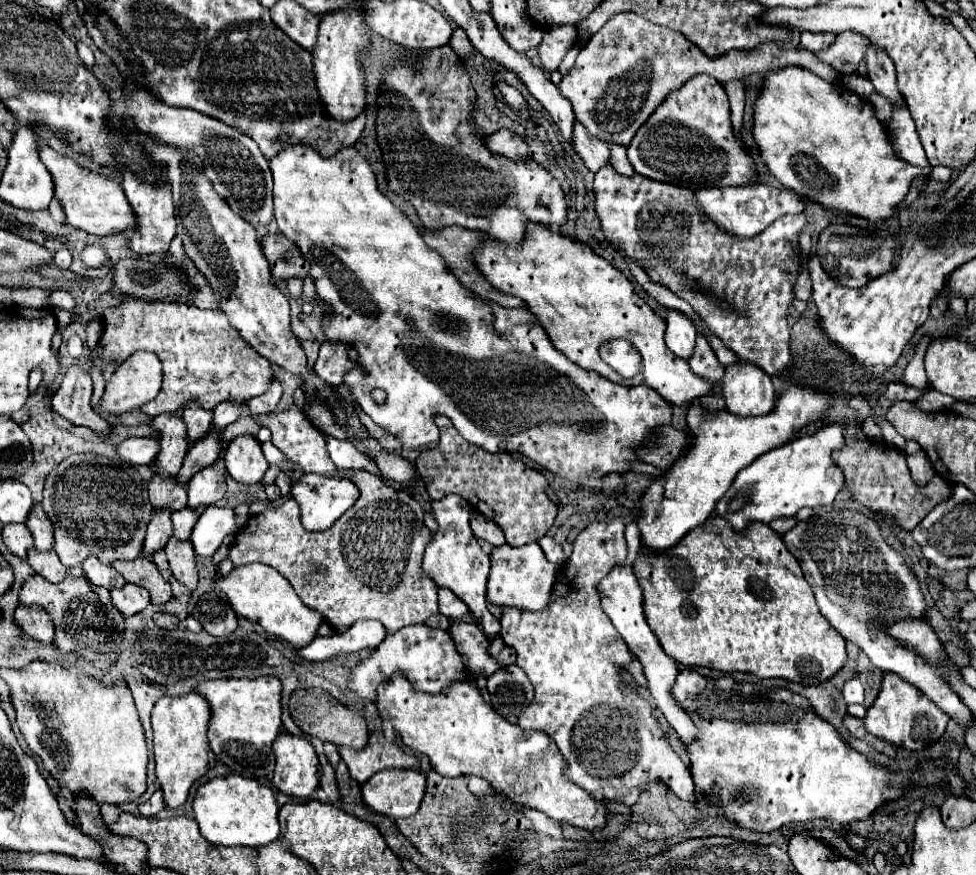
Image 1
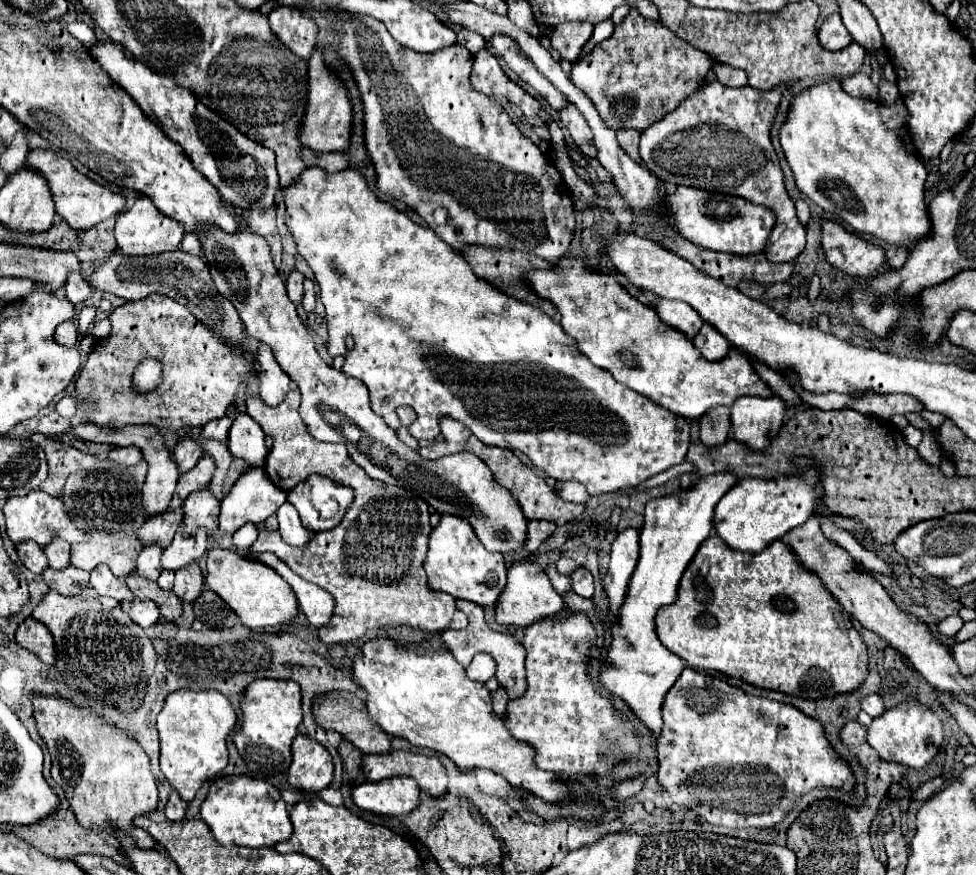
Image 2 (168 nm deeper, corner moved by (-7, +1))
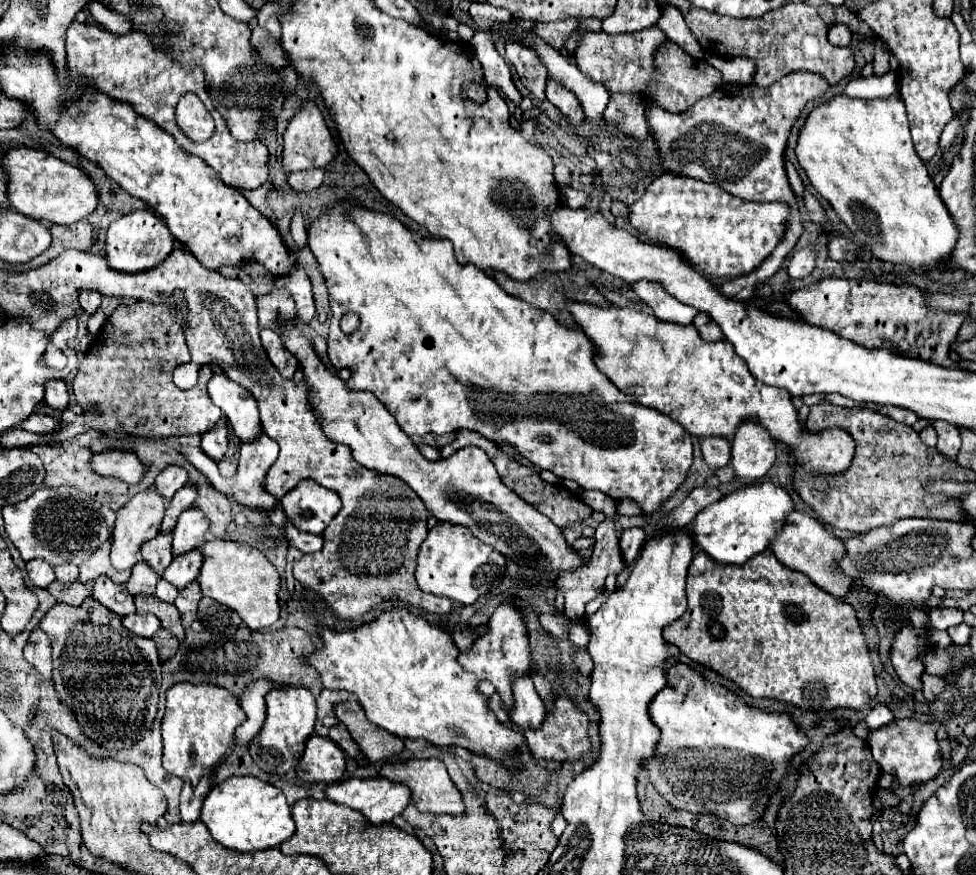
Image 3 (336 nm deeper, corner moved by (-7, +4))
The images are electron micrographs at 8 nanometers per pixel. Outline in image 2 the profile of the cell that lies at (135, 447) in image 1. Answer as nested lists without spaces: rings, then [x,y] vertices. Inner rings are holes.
[[[127,446],[127,448],[113,448],[107,458],[119,464],[125,464],[125,466],[135,466],[143,458],[143,454],[135,446]]]

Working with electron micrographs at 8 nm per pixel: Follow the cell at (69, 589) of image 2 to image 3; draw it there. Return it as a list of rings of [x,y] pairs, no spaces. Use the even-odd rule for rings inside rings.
[[[55,581],[53,585],[49,585],[47,591],[53,597],[57,597],[57,601],[63,601],[69,605],[81,605],[81,601],[91,593],[91,587],[93,587],[93,581],[87,581],[87,583],[75,581],[73,585],[61,585],[59,581]]]

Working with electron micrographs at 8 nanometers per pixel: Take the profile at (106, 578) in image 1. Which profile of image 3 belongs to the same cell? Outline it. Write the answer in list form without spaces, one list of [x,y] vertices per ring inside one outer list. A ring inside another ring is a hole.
[[[105,575],[97,577],[91,595],[99,603],[103,603],[109,611],[113,611],[113,613],[117,613],[121,617],[129,615],[129,613],[135,613],[133,595],[125,589],[125,585],[117,585],[109,577],[105,577]]]

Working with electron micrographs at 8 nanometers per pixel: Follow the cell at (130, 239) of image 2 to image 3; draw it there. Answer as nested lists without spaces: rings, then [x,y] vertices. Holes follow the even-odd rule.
[[[137,209],[121,219],[115,219],[107,229],[107,261],[117,271],[137,273],[153,269],[173,251],[173,235],[169,233],[165,221],[151,209]]]

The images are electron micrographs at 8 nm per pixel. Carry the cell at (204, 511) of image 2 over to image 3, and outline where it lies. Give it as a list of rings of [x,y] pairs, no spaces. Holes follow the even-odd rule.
[[[187,509],[181,513],[175,529],[173,529],[173,555],[191,551],[201,547],[207,541],[207,529],[209,529],[209,519],[201,509]]]

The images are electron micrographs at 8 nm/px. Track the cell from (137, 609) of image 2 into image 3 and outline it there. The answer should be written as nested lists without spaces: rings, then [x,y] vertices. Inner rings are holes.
[[[133,613],[129,617],[123,617],[123,625],[131,633],[137,633],[141,637],[153,637],[153,633],[161,627],[157,617],[153,617],[153,615],[137,615],[137,613]]]

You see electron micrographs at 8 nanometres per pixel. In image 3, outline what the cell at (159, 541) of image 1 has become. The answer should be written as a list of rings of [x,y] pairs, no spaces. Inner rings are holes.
[[[141,559],[133,567],[133,573],[131,573],[131,577],[129,577],[125,587],[127,587],[127,591],[131,595],[137,595],[137,593],[155,593],[155,585],[157,585],[159,579],[161,577],[155,573],[155,569]]]

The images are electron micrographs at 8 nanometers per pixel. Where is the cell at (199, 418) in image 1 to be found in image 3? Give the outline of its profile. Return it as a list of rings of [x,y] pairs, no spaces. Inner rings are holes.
[[[169,465],[165,467],[157,479],[155,479],[155,485],[159,489],[159,493],[165,497],[165,499],[171,499],[175,495],[177,489],[181,489],[183,485],[187,483],[187,473],[183,467],[179,465]]]

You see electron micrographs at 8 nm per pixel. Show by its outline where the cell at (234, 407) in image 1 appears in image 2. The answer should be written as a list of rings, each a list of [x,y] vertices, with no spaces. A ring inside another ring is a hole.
[[[223,416],[221,420],[211,420],[209,424],[205,424],[205,428],[201,428],[201,438],[227,442],[229,424],[231,424],[231,418],[227,418],[227,416]]]

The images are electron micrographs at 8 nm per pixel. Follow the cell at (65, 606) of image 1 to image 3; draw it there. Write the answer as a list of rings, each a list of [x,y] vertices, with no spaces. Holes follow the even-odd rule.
[[[87,597],[79,607],[55,603],[39,621],[39,627],[49,635],[53,647],[53,683],[59,697],[75,711],[85,735],[99,739],[107,749],[125,749],[139,741],[151,727],[157,715],[161,689],[161,659],[153,639],[129,633],[121,617],[109,613],[99,601]]]

